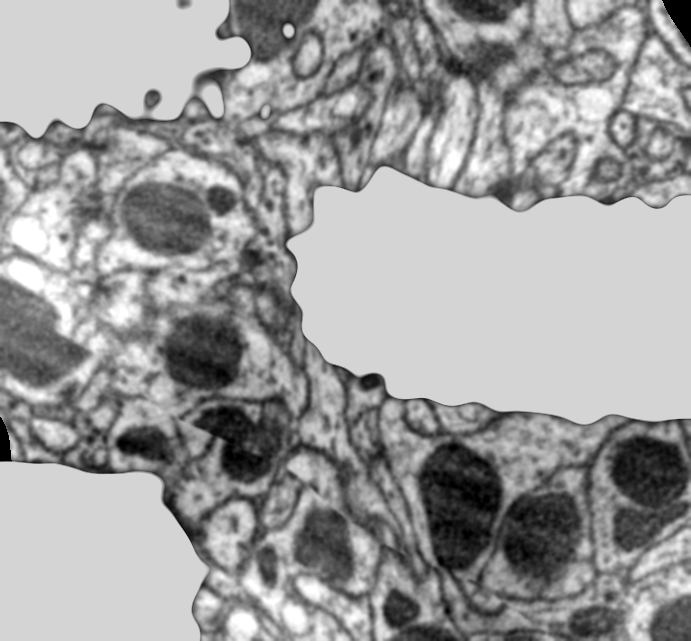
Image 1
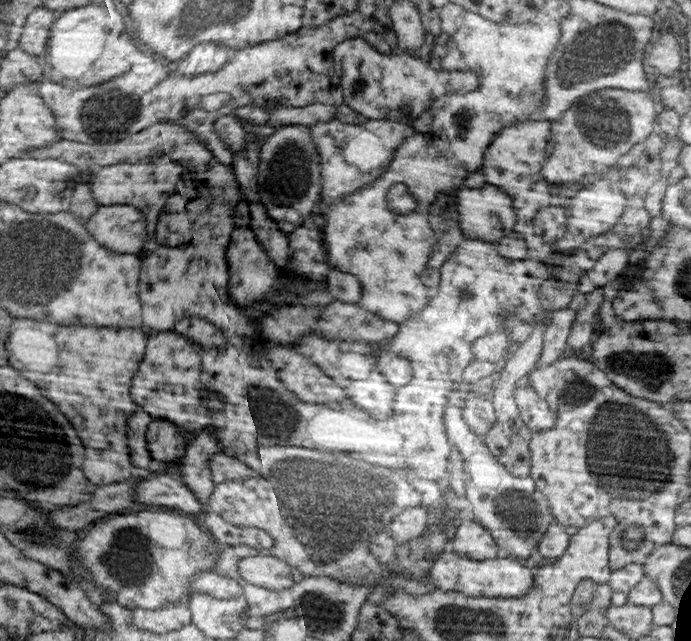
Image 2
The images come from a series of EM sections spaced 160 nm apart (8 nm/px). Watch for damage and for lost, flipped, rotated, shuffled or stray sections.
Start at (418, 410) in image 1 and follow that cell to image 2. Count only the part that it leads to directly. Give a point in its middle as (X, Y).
(165, 441)

